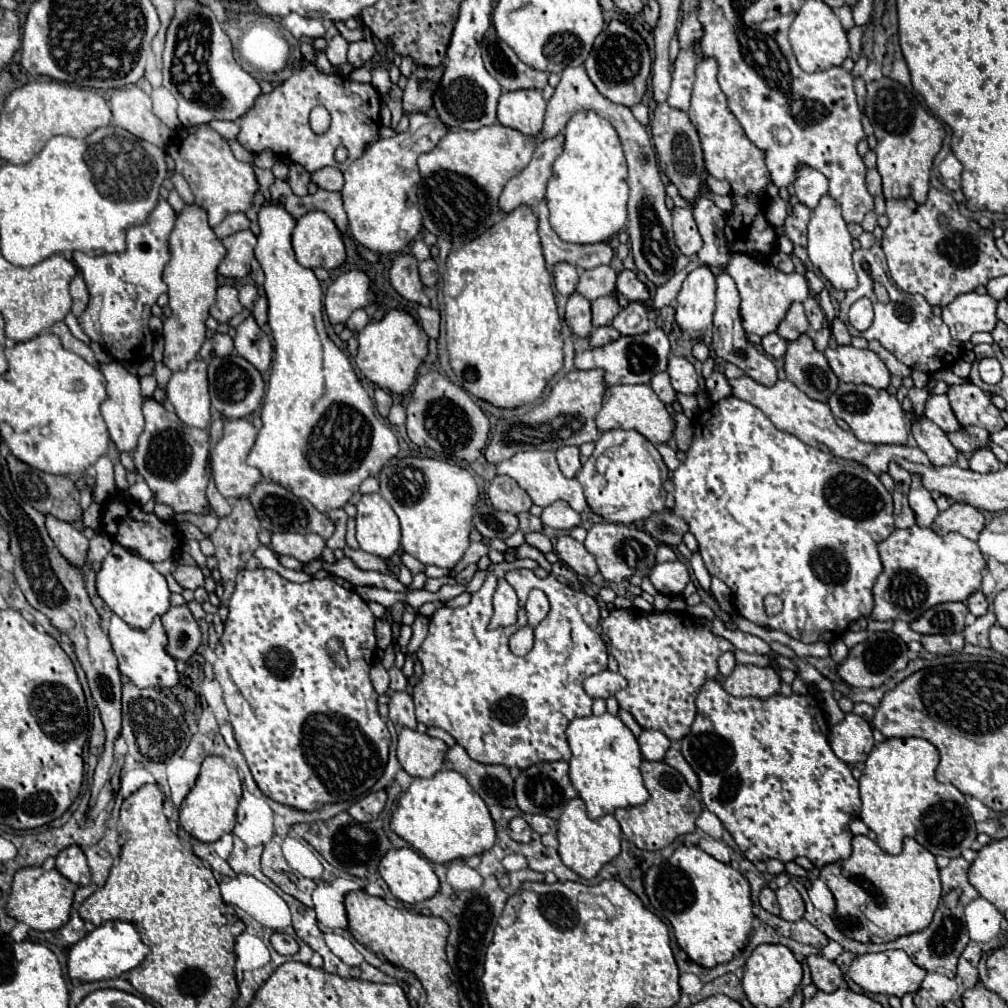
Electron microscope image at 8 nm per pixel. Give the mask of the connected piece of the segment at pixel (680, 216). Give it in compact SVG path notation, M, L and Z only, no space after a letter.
M674 207L672 217L674 217L674 237L676 237L678 249L686 257L694 257L702 249L702 237L698 233L692 211Z

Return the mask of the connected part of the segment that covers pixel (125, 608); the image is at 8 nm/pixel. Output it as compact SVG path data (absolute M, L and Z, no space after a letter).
M120 543L112 545L110 553L96 571L96 587L106 605L136 629L148 629L154 617L162 617L170 607L170 591L164 575L160 575L152 563L128 553Z

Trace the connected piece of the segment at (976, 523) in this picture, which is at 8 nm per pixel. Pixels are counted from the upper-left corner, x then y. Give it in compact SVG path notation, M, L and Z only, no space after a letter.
M952 503L950 509L942 511L934 523L932 529L938 535L946 535L950 531L956 531L972 541L978 541L978 535L984 529L984 515L980 509L968 505L968 503Z

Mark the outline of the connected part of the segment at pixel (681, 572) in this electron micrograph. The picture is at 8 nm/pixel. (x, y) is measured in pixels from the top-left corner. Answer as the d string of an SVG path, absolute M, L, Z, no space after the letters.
M676 559L670 563L656 565L650 571L650 581L662 595L676 597L676 595L682 595L684 587L688 585L690 573L688 573L688 567L680 559Z

